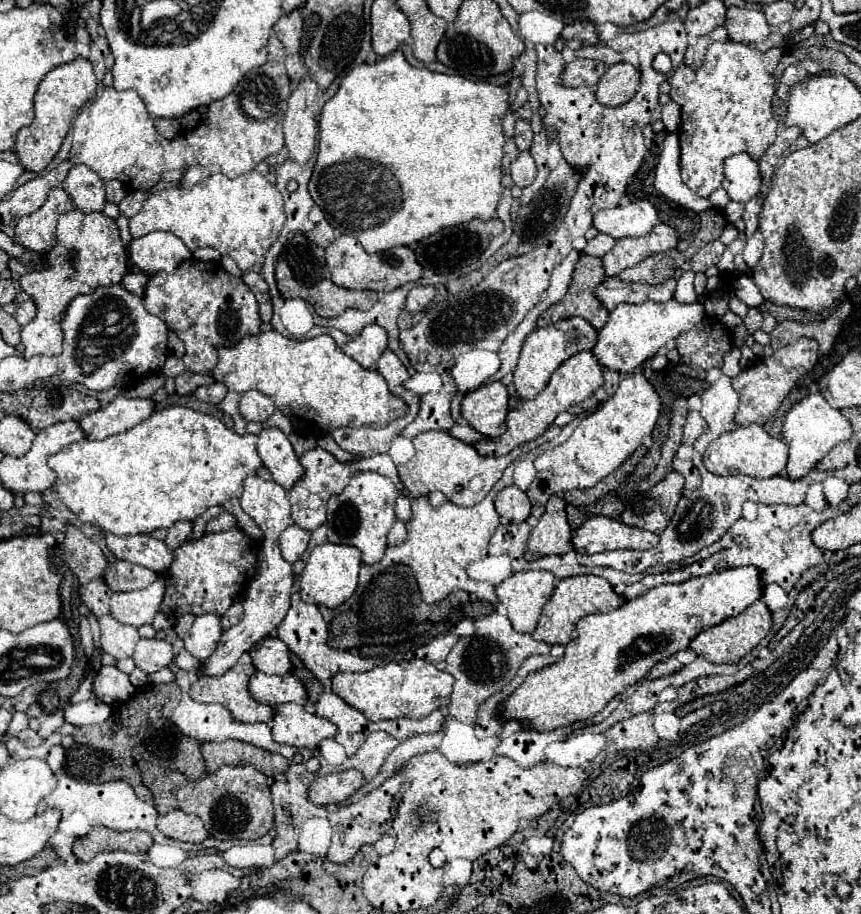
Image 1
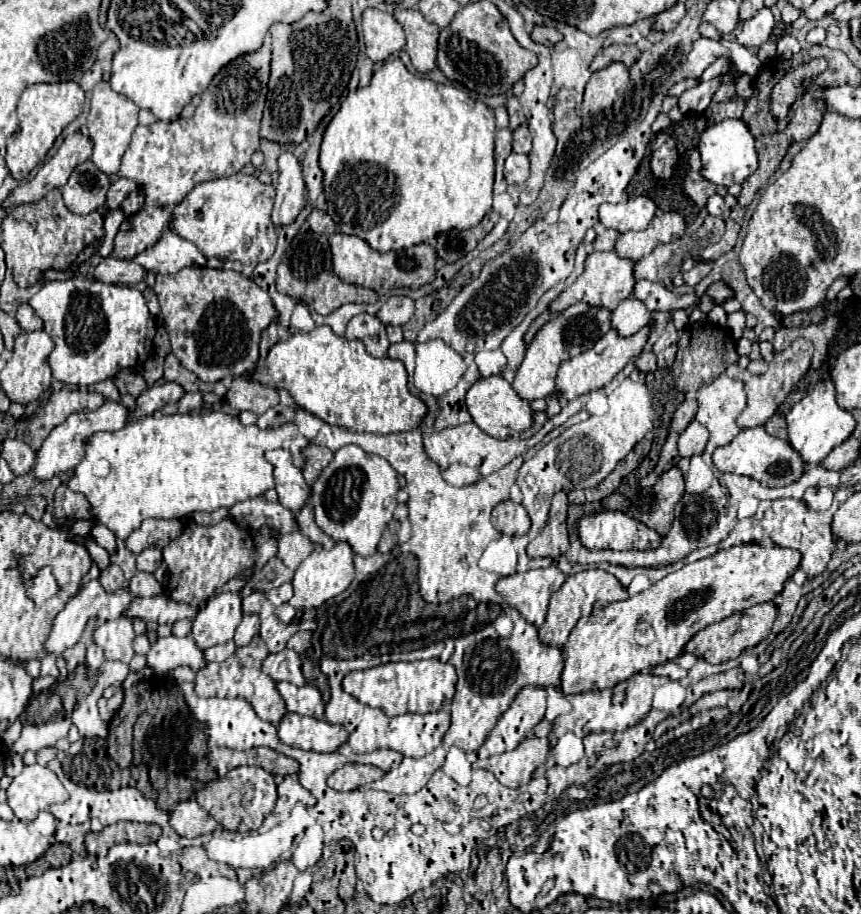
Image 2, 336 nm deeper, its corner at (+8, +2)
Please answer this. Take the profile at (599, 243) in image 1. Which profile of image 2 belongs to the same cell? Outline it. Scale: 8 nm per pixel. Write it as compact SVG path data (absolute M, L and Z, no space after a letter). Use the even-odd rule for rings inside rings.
M606 229L605 232L598 235L593 242L594 250L597 251L611 251L614 249L618 232L613 229Z

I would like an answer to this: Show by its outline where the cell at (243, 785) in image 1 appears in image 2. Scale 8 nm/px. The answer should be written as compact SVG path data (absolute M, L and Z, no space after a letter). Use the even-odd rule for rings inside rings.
M239 766L229 770L225 778L207 782L203 790L197 792L197 802L227 830L257 830L263 818L275 808L277 784L273 774L259 766Z

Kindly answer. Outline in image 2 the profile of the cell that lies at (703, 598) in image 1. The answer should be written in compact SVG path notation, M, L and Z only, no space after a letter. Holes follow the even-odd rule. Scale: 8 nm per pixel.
M755 542L731 546L727 550L719 550L709 558L691 562L677 572L667 574L665 578L657 580L637 596L631 596L621 602L613 602L593 612L591 616L581 618L569 636L567 646L563 648L565 654L563 686L561 686L563 694L569 696L569 694L599 692L605 688L613 688L645 668L665 664L667 660L679 656L679 652L691 640L691 636L695 636L705 626L719 622L735 612L747 610L755 604L771 602L783 590L785 582L793 576L793 572L799 568L799 562L801 562L801 552L791 548L781 548L781 546L765 548Z

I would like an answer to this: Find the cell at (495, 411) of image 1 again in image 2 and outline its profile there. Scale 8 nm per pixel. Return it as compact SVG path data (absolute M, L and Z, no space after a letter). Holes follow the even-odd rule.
M489 376L489 378L477 380L469 388L465 404L469 408L469 414L471 414L473 422L483 432L487 432L489 436L493 436L497 440L505 440L513 434L519 434L519 432L529 430L533 426L533 410L531 410L529 402L523 400L503 376Z

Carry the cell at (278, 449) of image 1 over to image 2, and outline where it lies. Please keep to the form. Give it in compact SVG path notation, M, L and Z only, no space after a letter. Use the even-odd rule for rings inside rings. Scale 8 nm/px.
M271 450L265 456L275 466L275 490L279 494L279 502L293 512L301 510L309 502L311 488L301 470L293 466L291 454L287 450Z

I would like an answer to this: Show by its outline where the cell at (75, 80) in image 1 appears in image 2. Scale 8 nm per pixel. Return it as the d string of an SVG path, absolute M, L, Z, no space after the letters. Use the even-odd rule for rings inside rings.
M57 82L57 84L33 84L29 86L17 104L19 130L7 140L7 168L15 180L25 180L29 172L45 158L51 150L55 138L63 128L73 122L83 112L85 92L75 82Z

